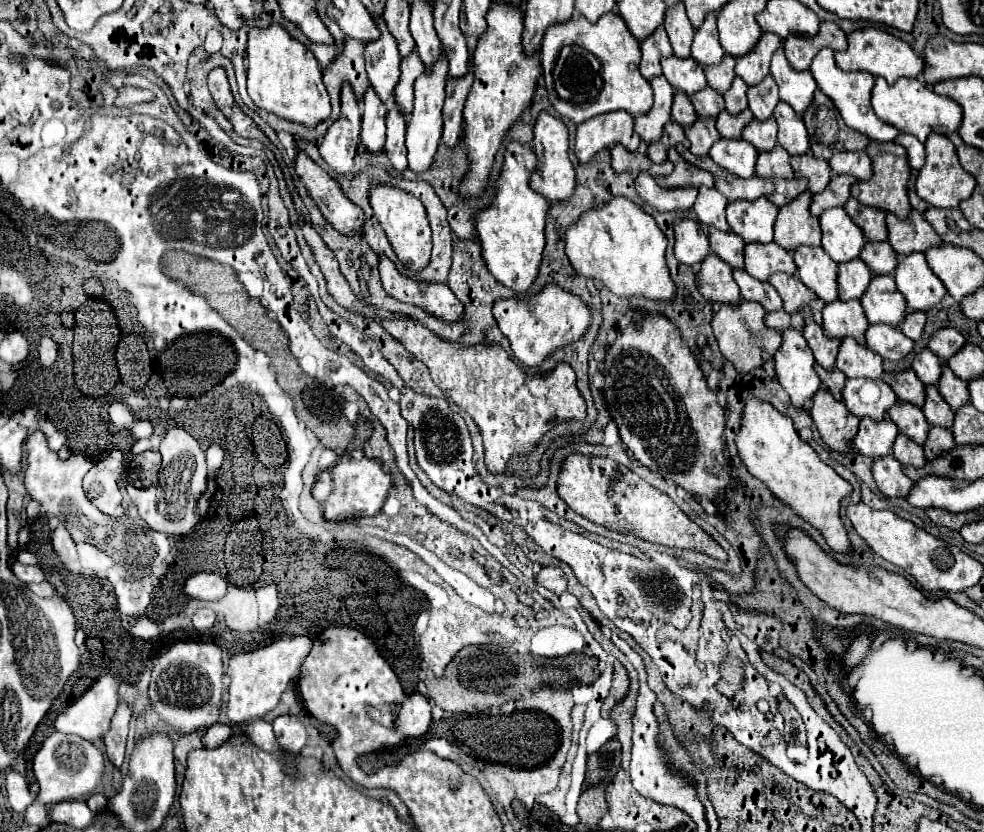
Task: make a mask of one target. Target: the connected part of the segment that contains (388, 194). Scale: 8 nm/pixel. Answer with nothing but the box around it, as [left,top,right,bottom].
[370,184,432,270]

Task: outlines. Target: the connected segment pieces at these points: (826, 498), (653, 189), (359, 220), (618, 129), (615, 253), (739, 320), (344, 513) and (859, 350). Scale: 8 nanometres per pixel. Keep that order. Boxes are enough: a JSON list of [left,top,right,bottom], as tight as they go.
[[736,396,852,552],[636,172,698,212],[296,152,364,232],[576,110,640,162],[566,196,676,302],[712,300,782,372],[324,458,392,520],[836,338,884,378]]

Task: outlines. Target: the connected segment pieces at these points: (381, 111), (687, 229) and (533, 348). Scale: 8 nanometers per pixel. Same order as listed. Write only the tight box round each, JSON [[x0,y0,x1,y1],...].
[[362,88,386,152],[674,218,710,266],[492,284,592,366]]

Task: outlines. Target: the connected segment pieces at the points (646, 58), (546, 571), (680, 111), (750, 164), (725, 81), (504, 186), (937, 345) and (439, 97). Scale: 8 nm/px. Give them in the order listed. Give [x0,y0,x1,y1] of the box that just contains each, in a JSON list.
[[640,26,672,80],[536,566,568,594],[672,90,698,126],[708,138,758,178],[704,54,736,94],[474,142,548,292],[928,328,964,360],[406,54,448,174]]

